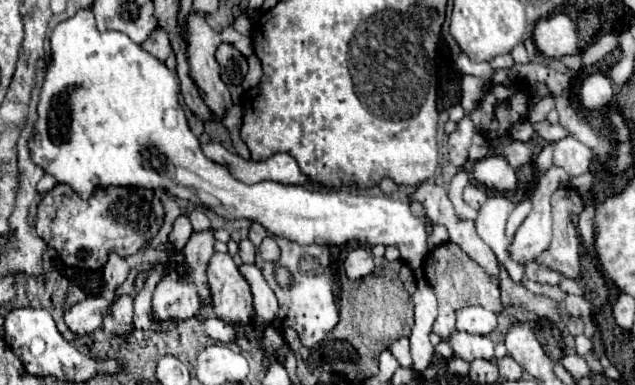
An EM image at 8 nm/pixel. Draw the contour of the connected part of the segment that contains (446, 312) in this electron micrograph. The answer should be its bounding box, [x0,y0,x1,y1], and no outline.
[424,243,504,341]

